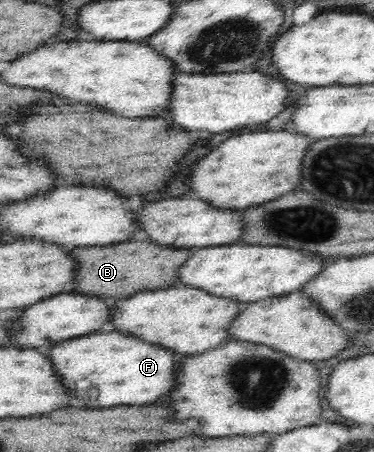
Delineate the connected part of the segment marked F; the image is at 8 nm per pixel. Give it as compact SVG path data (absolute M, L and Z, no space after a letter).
M118 331L90 333L57 342L50 348L48 358L64 388L92 410L162 401L174 386L179 359L164 347L150 345Z

